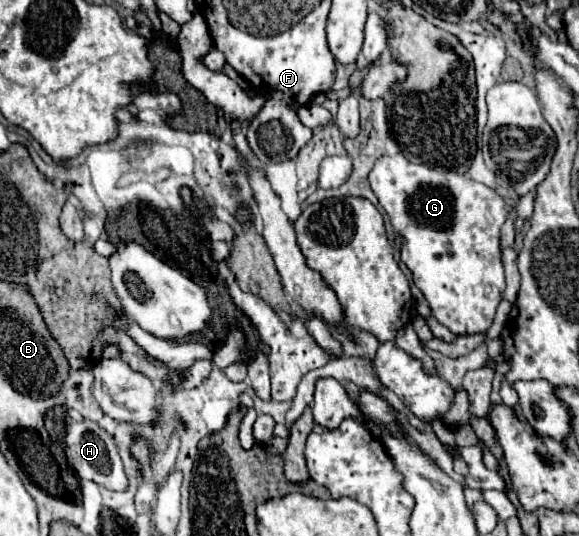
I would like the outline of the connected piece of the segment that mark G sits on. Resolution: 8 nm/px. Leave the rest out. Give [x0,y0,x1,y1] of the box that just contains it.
[369,154,511,336]

